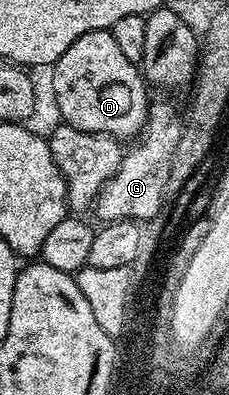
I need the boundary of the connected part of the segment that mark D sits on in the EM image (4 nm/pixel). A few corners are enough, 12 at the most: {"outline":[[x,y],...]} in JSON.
{"outline":[[112,29],[51,67],[60,121],[133,140],[147,83]]}

